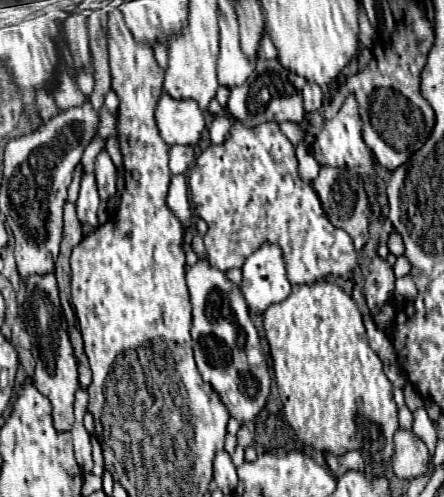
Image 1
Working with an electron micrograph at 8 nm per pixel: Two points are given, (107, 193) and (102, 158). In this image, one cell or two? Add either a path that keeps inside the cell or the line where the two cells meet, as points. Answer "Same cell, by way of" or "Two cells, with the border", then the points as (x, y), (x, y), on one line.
Same cell, by way of (111, 184)

